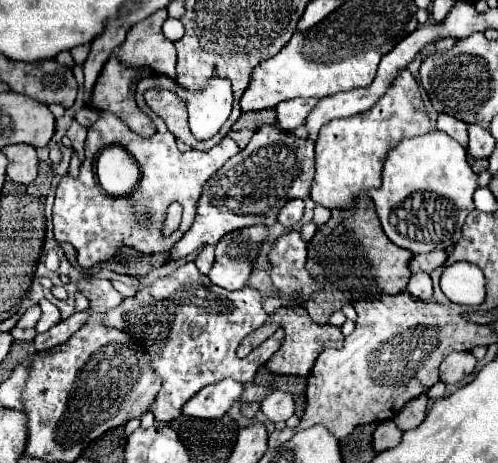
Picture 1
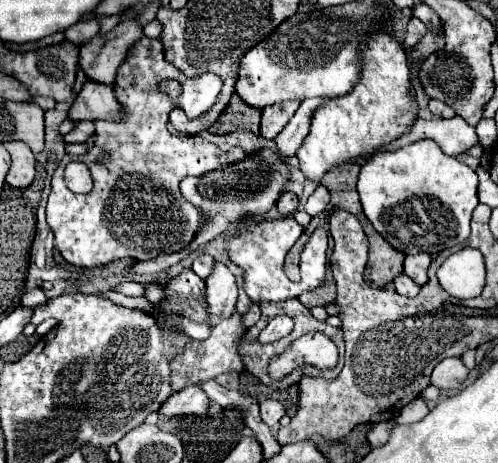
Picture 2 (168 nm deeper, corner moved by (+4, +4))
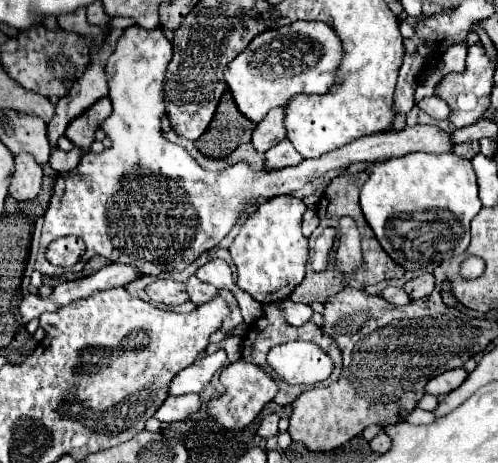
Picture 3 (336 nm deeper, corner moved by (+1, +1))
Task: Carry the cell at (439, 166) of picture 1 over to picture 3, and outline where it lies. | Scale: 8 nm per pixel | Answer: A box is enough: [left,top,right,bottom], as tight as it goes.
[361,151,481,271]

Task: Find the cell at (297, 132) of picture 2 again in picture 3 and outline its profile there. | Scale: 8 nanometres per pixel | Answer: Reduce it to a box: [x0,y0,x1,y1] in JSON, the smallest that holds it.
[265,137,303,169]

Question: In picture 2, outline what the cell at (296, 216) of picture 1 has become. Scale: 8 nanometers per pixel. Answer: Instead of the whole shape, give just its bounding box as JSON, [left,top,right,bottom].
[226,192,304,302]

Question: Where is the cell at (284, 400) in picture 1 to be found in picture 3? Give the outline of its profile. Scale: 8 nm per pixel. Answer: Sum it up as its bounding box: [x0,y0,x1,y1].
[257,415,279,437]

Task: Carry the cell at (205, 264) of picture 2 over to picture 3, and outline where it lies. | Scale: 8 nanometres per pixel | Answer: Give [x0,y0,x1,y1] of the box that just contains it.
[195,259,235,289]

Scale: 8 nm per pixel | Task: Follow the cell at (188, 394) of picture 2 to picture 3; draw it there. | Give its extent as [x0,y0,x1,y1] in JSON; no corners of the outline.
[155,395,203,423]

